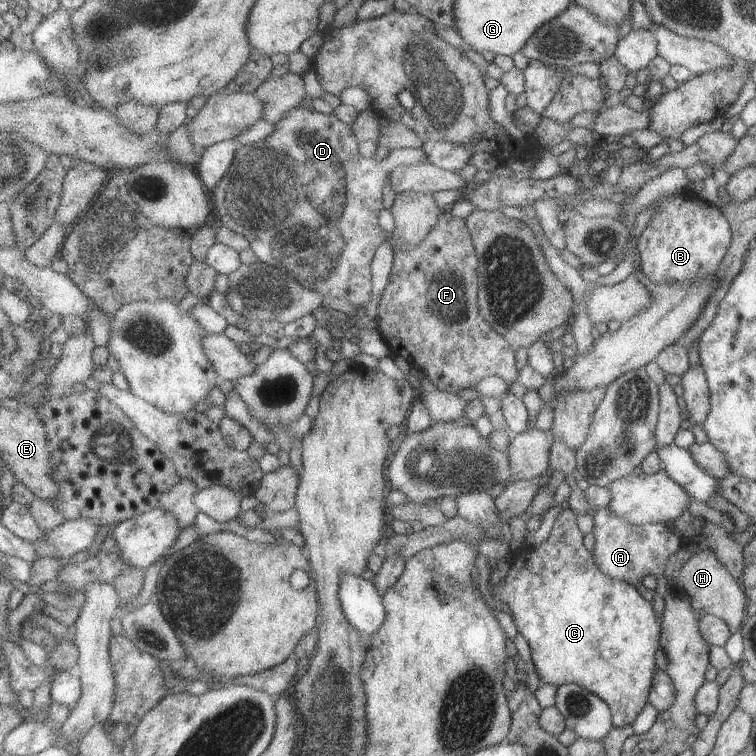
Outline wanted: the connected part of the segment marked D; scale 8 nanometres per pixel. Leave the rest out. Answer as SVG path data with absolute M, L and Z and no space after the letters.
M309 101L299 104L293 110L289 110L287 116L274 126L275 131L270 136L256 143L248 143L239 147L237 156L235 156L235 162L231 165L229 172L225 174L223 180L217 185L217 188L212 191L213 206L216 206L220 220L223 222L223 225L228 226L231 230L246 236L250 240L251 249L255 252L258 260L266 262L275 268L281 268L291 278L296 278L299 284L302 284L305 288L315 290L315 292L320 292L321 294L327 294L327 292L333 294L335 292L337 298L345 298L353 306L361 306L369 302L371 300L371 292L374 291L372 263L379 246L383 246L385 241L387 241L387 232L379 224L379 212L383 210L383 188L385 188L387 182L390 182L391 173L397 166L402 163L429 163L427 154L423 152L422 148L416 149L411 147L392 150L385 158L378 159L376 156L363 158L361 152L359 152L361 140L357 140L357 136L355 136L351 125L341 122L334 112L331 114L317 112Z

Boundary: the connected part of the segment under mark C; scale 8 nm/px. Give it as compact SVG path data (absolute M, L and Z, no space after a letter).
M565 509L561 511L554 519L551 530L547 538L540 543L538 546L514 546L508 552L509 556L509 568L508 573L499 580L496 584L487 584L487 591L493 600L497 600L509 608L510 617L515 625L516 630L521 634L521 636L527 642L529 647L529 656L533 664L533 668L537 677L539 678L539 685L549 684L549 686L561 686L562 684L577 684L581 686L583 690L595 694L599 700L603 700L607 704L610 713L612 714L611 724L613 727L627 726L631 724L635 717L641 712L641 708L648 703L647 694L651 690L651 674L655 670L655 650L659 648L659 624L660 619L653 613L653 606L651 603L647 602L645 598L641 597L637 590L631 586L628 582L623 582L622 580L615 580L615 578L609 578L605 574L599 572L599 568L595 566L593 562L593 557L591 556L591 551L585 548L583 544L583 534L579 532L577 528L577 518L576 513L571 509Z

